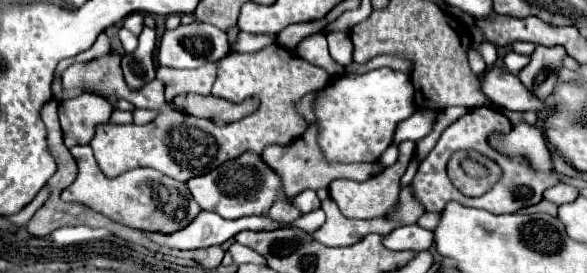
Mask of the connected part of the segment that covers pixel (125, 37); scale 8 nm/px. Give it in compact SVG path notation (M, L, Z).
M120 28L120 42L122 42L124 52L134 52L138 46L138 38L134 34L128 34L124 28Z

